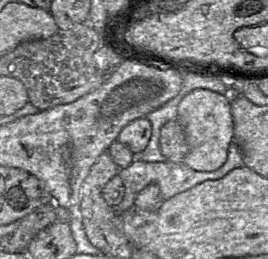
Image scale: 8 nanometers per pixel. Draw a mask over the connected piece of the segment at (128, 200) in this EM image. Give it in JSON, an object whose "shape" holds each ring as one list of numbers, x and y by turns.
{"shape":[[234,139,229,145,225,163,215,171,196,171,184,163,173,163,169,161,150,163,135,159,128,167,119,169,118,173,124,185,125,193,122,201,112,209,118,215,132,209,138,193,149,184,156,184,159,186,164,201,179,193,185,192,204,181,221,179,231,170,241,168,243,166,245,165,242,157,242,151]]}

